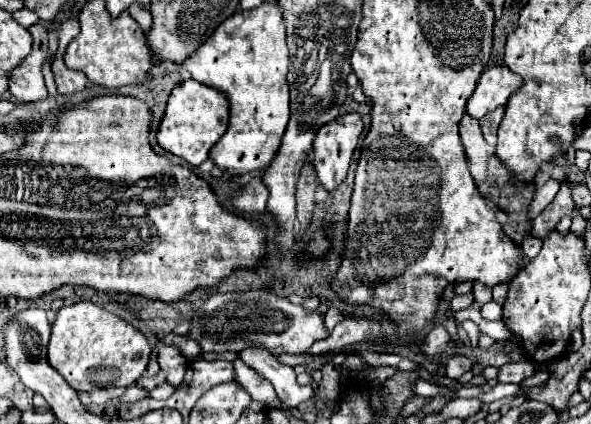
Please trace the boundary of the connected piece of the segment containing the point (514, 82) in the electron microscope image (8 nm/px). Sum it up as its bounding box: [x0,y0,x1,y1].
[467,65,521,119]

